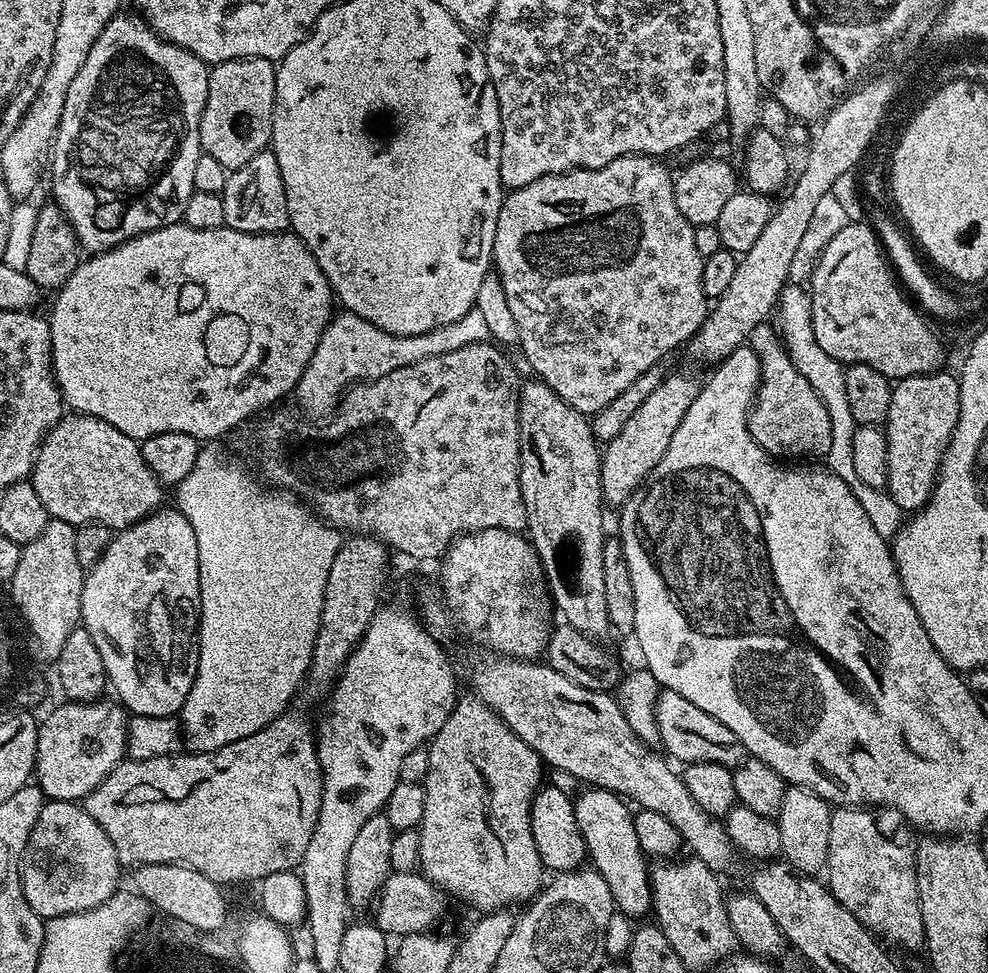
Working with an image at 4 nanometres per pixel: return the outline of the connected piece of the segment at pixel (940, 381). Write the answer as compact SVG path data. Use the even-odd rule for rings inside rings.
M937 370L934 372L924 372L920 376L908 376L905 380L895 381L892 393L890 394L890 414L888 421L882 426L884 437L886 438L886 470L888 471L888 482L886 485L886 493L907 514L915 514L927 504L932 497L932 487L936 485L936 475L940 472L940 463L944 457L944 452L948 448L950 438L954 434L954 426L958 426L958 414L960 413L960 382L955 375L952 376L945 370Z

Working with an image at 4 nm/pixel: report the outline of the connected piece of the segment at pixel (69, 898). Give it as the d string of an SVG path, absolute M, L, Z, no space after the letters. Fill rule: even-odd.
M48 800L44 803L38 814L38 822L34 822L34 826L30 830L30 838L24 847L24 856L20 859L20 885L26 894L26 902L30 906L30 910L34 910L34 914L38 914L42 918L51 918L75 912L85 912L91 908L102 906L121 887L120 871L122 871L122 865L114 850L114 842L110 842L110 838L106 838L106 830L102 830L102 826L98 826L98 822L94 822L94 818L90 818L90 814L83 806L75 800Z

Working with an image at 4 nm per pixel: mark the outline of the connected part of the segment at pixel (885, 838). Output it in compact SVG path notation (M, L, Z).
M840 806L830 818L830 850L826 865L826 887L862 926L885 945L893 944L896 948L905 948L912 952L924 948L924 927L922 926L922 906L918 898L916 881L916 849L910 843L903 844L888 833L888 828L880 824L873 809L868 806Z

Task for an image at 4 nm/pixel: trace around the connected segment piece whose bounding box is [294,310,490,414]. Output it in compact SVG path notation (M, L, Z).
M340 310L329 320L314 350L314 358L310 358L302 378L295 386L294 396L300 399L306 411L328 414L335 409L340 397L357 382L376 380L382 374L390 374L390 370L398 370L434 354L450 354L450 350L462 350L462 346L483 344L489 337L486 321L475 310L462 314L458 322L444 324L417 336L395 336L358 318L358 314Z

